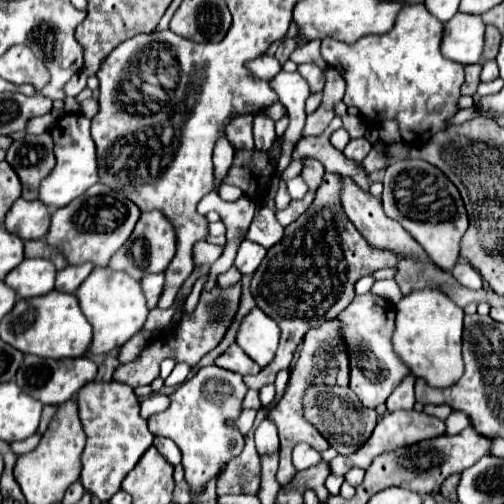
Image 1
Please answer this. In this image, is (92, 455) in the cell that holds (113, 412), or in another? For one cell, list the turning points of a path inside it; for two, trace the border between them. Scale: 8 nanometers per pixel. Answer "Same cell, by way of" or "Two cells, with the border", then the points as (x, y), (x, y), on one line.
Same cell, by way of (108, 421), (110, 452)

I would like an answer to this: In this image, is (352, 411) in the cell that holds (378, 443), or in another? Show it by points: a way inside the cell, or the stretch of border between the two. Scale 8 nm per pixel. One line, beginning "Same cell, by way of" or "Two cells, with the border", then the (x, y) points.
Two cells, with the border (339, 455), (351, 455), (357, 452), (359, 448), (362, 448), (363, 444), (371, 437), (379, 418)

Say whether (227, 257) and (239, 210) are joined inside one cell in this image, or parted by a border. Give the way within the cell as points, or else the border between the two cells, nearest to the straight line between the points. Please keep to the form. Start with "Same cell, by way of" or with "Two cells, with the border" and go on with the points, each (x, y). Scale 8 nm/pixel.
Same cell, by way of (233, 232)

